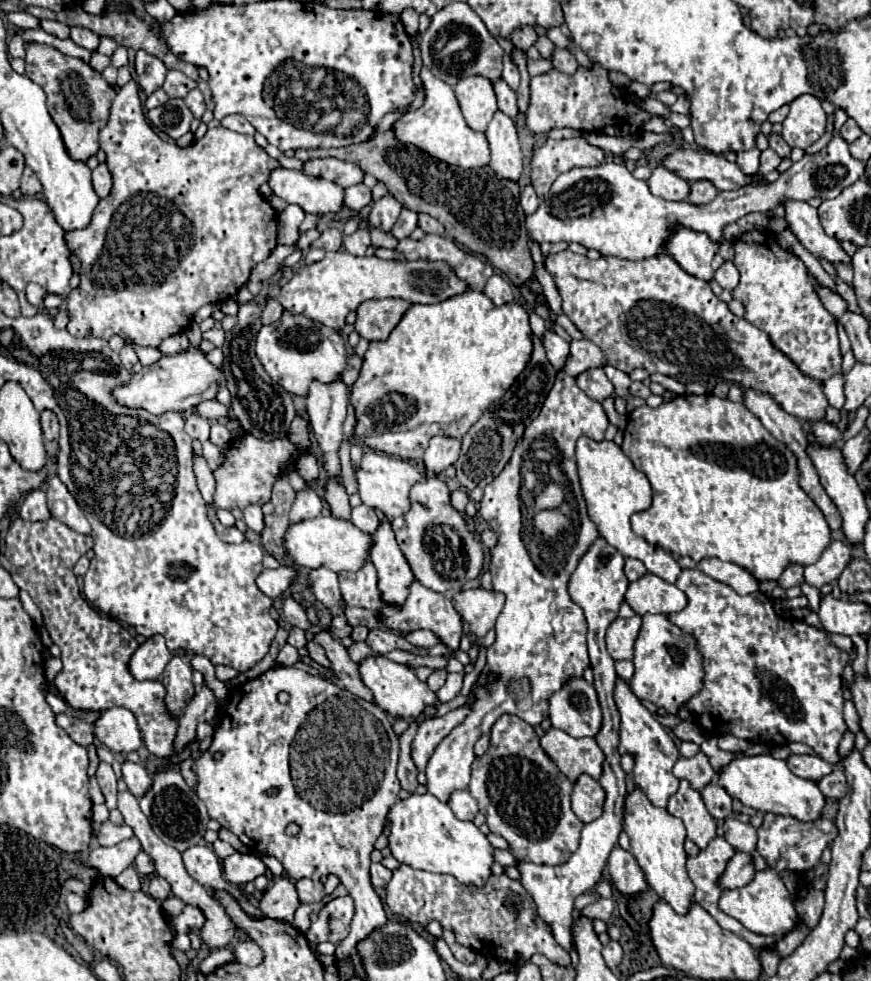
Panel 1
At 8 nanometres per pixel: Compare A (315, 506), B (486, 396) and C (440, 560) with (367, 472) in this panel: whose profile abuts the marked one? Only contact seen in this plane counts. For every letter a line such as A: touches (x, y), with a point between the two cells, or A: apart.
A: apart
B: touches (392, 455)
C: touches (409, 498)

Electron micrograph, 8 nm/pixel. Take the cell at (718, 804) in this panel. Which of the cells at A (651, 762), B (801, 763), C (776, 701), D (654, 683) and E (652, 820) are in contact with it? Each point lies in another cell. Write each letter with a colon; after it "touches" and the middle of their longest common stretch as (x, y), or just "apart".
A: apart
B: apart
C: apart
D: apart
E: apart

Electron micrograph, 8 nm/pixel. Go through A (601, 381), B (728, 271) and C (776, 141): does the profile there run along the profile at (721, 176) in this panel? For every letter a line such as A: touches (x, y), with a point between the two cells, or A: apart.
A: apart
B: apart
C: apart

